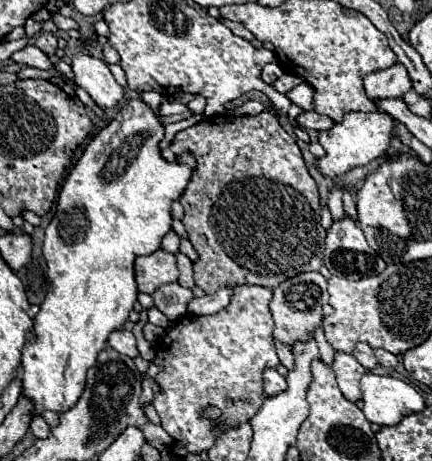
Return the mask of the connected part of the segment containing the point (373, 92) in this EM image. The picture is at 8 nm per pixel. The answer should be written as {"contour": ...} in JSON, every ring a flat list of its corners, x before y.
{"contour":[[393,64,385,70,371,72,365,78,365,92,369,98,401,98,413,88,409,72,403,64]]}

